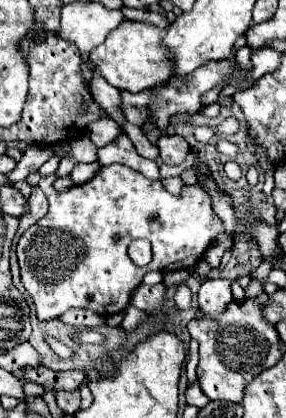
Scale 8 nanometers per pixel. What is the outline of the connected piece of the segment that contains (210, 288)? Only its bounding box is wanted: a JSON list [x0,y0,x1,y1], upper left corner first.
[198,279,232,317]

